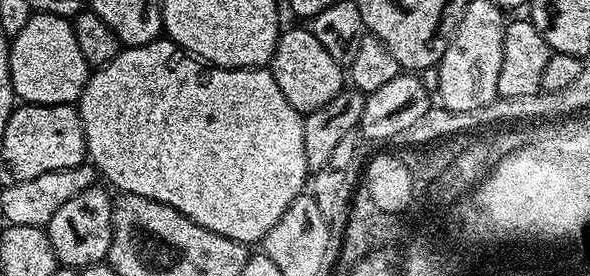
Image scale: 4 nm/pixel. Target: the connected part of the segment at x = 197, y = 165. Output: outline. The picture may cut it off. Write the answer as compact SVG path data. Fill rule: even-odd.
M159 38L150 44L141 44L135 48L123 47L118 57L108 66L91 71L86 81L82 96L76 107L80 114L80 122L84 126L86 139L86 155L89 163L96 169L97 175L107 180L111 189L119 188L122 194L136 194L140 198L152 198L156 202L164 202L180 214L192 218L200 226L220 234L224 238L232 238L247 246L257 245L266 237L268 230L280 222L284 210L297 196L303 195L308 184L308 169L304 154L304 119L303 113L297 112L280 94L280 86L276 86L276 78L265 67L260 68L219 68L207 66L201 59L187 54L169 38Z

